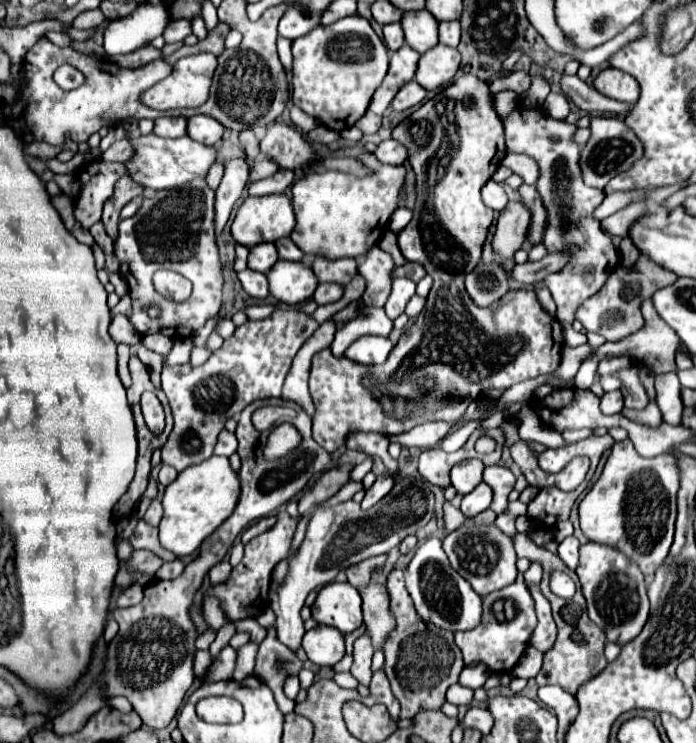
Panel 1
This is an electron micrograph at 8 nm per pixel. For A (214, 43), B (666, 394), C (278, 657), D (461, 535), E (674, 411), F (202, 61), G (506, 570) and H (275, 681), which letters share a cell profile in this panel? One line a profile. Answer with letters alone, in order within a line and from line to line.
A
B E
C H
D G
F

